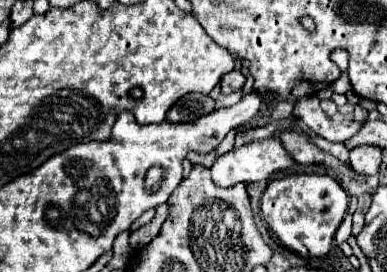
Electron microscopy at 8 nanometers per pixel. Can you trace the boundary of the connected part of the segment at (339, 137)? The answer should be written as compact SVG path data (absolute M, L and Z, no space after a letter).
M306 95L298 99L292 111L294 117L300 117L316 135L334 141L334 143L346 143L346 139L354 137L364 123L360 121L342 121L334 123L326 113L320 109L320 99L316 95Z

